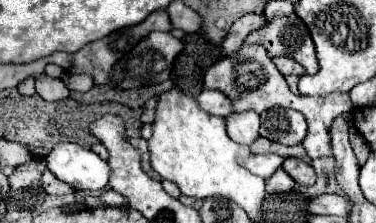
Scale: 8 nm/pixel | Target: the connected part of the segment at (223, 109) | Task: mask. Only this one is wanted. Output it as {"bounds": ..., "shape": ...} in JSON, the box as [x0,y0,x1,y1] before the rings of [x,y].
{"bounds":[198,90,232,118],"shape":[[[202,90],[198,94],[198,104],[202,110],[214,116],[222,116],[222,118],[226,118],[232,112],[232,100],[226,98],[226,94],[218,90]]]}

